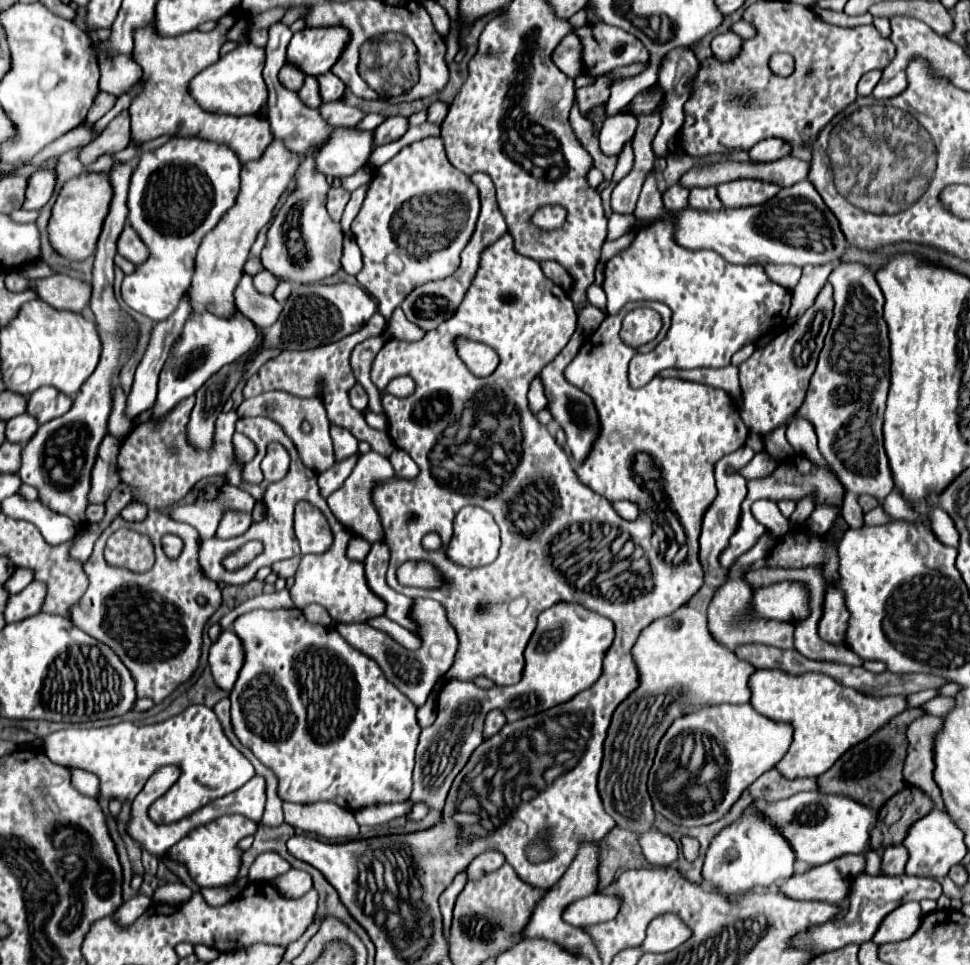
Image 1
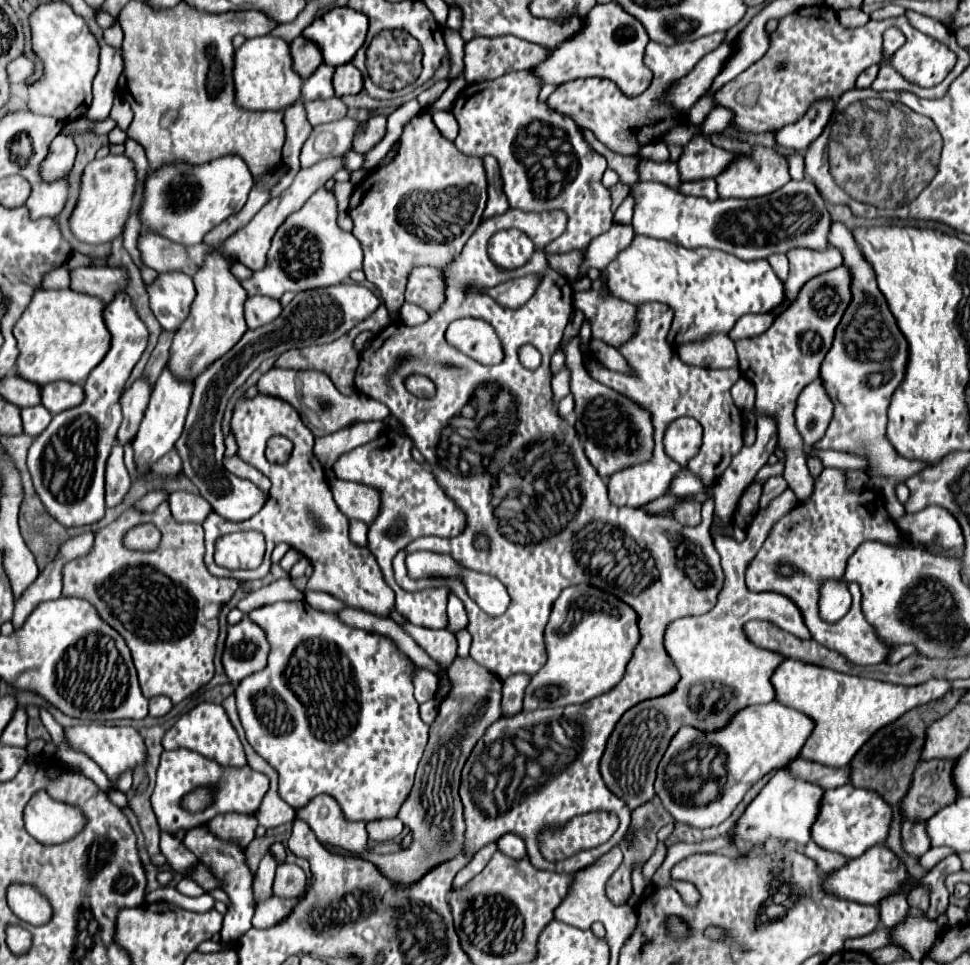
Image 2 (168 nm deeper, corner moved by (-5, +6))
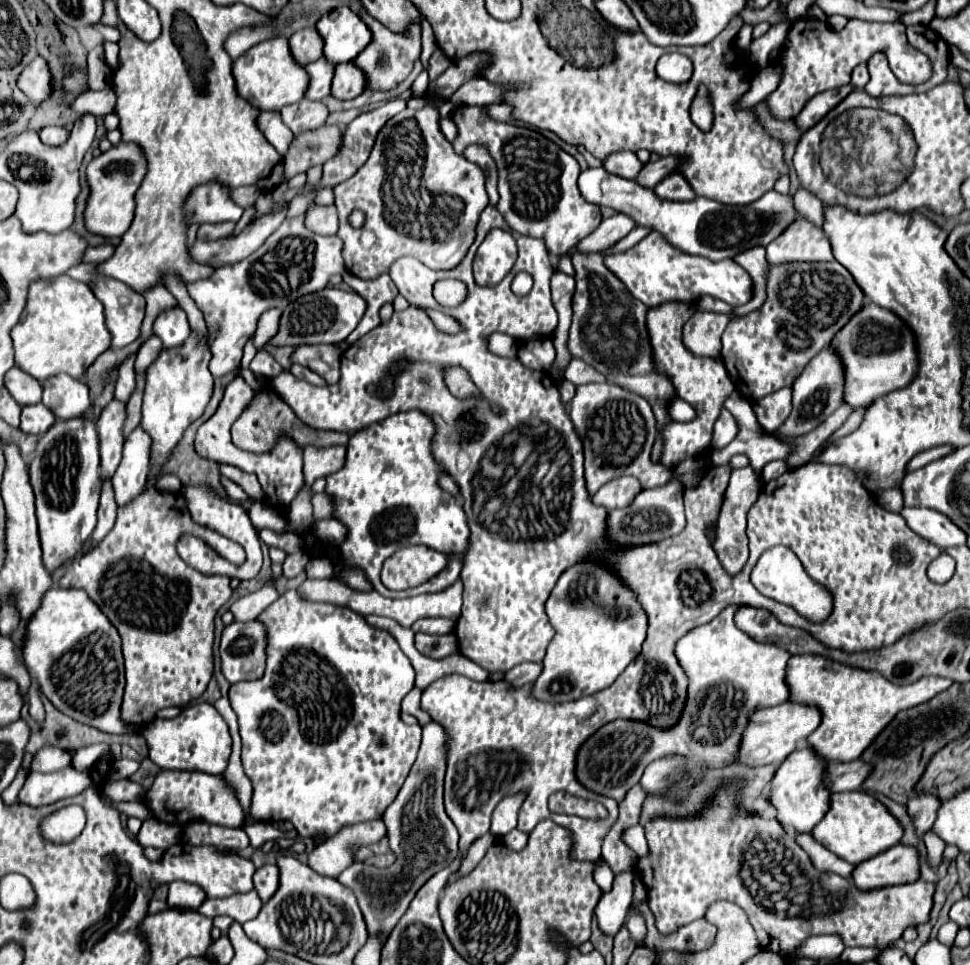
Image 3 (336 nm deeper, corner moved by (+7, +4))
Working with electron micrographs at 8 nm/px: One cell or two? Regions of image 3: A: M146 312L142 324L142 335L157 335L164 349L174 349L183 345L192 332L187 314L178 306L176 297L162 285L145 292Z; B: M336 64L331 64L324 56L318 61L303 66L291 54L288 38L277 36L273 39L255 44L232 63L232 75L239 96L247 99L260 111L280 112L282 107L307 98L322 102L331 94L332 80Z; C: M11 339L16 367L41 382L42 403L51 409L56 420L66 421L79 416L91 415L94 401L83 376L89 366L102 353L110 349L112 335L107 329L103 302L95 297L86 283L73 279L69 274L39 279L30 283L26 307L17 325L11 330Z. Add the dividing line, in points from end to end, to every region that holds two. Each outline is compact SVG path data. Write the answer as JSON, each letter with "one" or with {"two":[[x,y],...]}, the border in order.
{"A":{"two":[[177,306],[174,305],[170,309],[164,309],[154,319],[151,329],[152,333]]},"B":{"two":[[305,66],[304,69],[309,77],[305,97]]},"C":{"two":[[82,379],[75,378],[66,373],[58,373],[48,376],[42,382]]}}

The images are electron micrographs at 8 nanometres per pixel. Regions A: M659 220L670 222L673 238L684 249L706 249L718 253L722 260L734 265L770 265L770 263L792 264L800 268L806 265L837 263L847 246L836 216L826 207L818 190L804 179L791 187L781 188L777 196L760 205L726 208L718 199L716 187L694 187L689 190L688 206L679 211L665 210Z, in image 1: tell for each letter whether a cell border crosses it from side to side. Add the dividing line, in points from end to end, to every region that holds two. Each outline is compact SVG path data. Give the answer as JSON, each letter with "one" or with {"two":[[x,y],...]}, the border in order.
{"A":{"two":[[688,206],[701,210],[717,210],[722,208]]}}

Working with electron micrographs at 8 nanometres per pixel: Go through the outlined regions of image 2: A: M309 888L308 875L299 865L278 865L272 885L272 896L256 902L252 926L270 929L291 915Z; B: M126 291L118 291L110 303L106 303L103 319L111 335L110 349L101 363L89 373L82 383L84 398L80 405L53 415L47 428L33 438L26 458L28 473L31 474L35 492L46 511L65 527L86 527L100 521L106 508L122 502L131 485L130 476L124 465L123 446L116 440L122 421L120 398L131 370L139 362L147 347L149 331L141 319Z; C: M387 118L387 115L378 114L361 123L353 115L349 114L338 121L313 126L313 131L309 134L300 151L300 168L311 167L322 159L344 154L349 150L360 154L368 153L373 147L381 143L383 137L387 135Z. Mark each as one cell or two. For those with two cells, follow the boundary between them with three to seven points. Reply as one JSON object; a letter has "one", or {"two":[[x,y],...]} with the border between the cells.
{"A":{"two":[[272,894],[283,897],[294,897],[303,894]]},"B":{"two":[[117,441],[111,448],[105,462],[104,501],[106,507]]},"C":{"two":[[361,123],[353,135],[352,149]]}}

